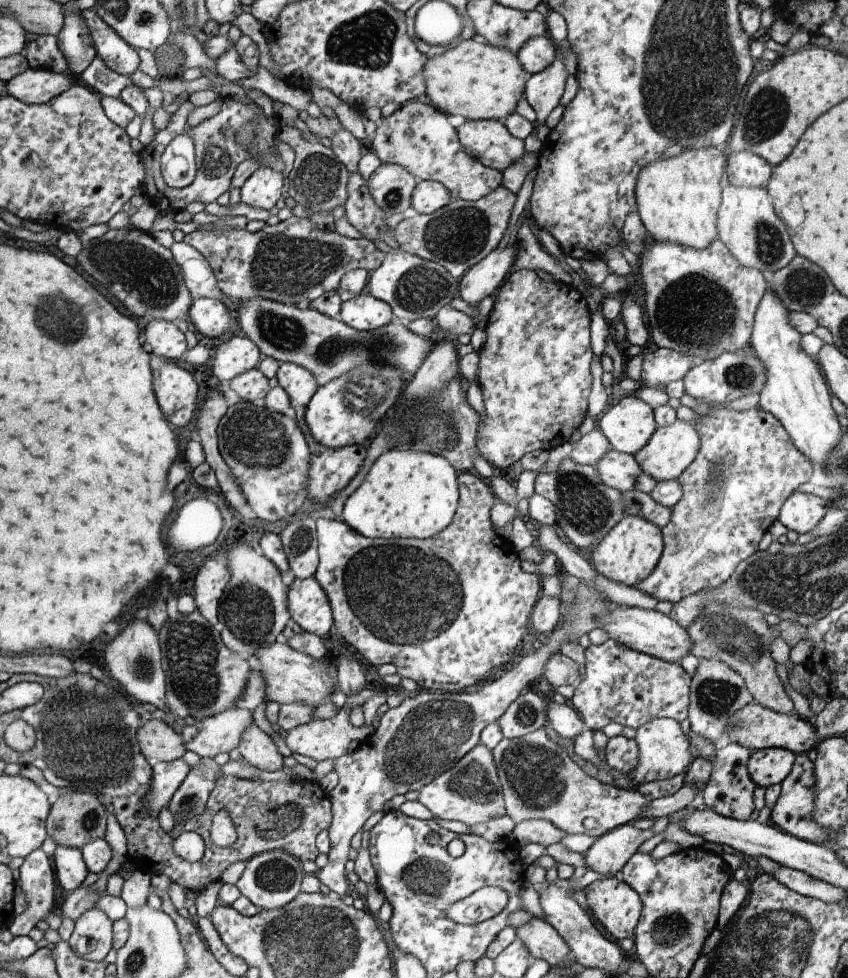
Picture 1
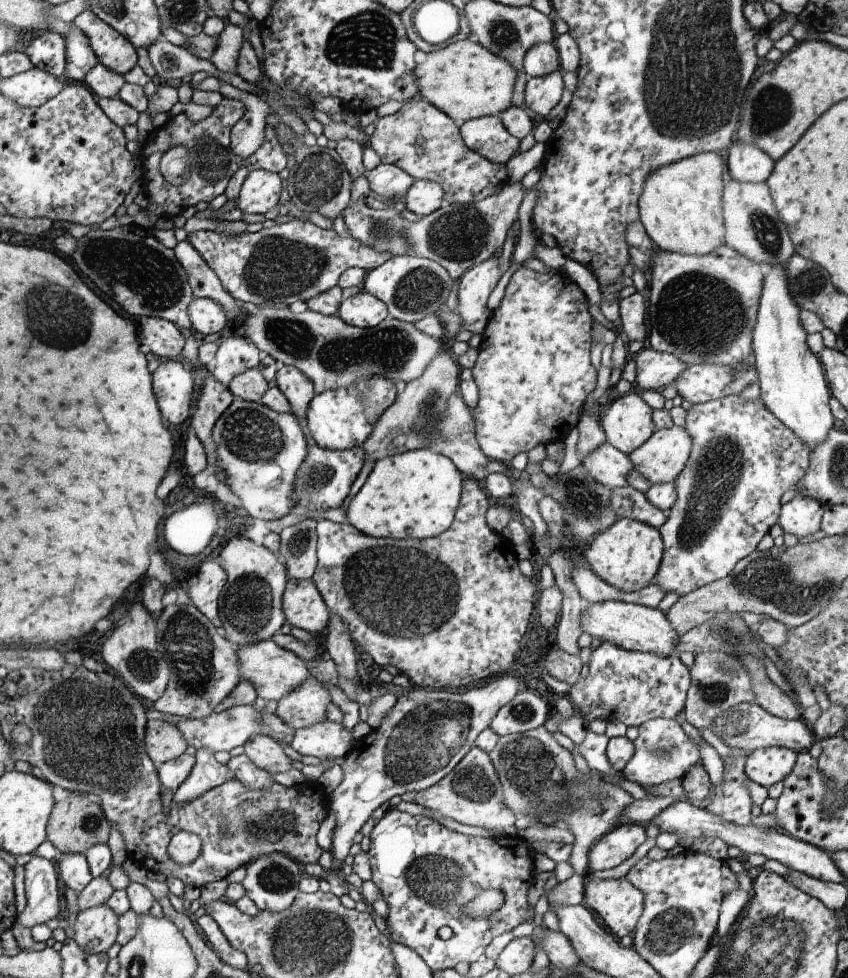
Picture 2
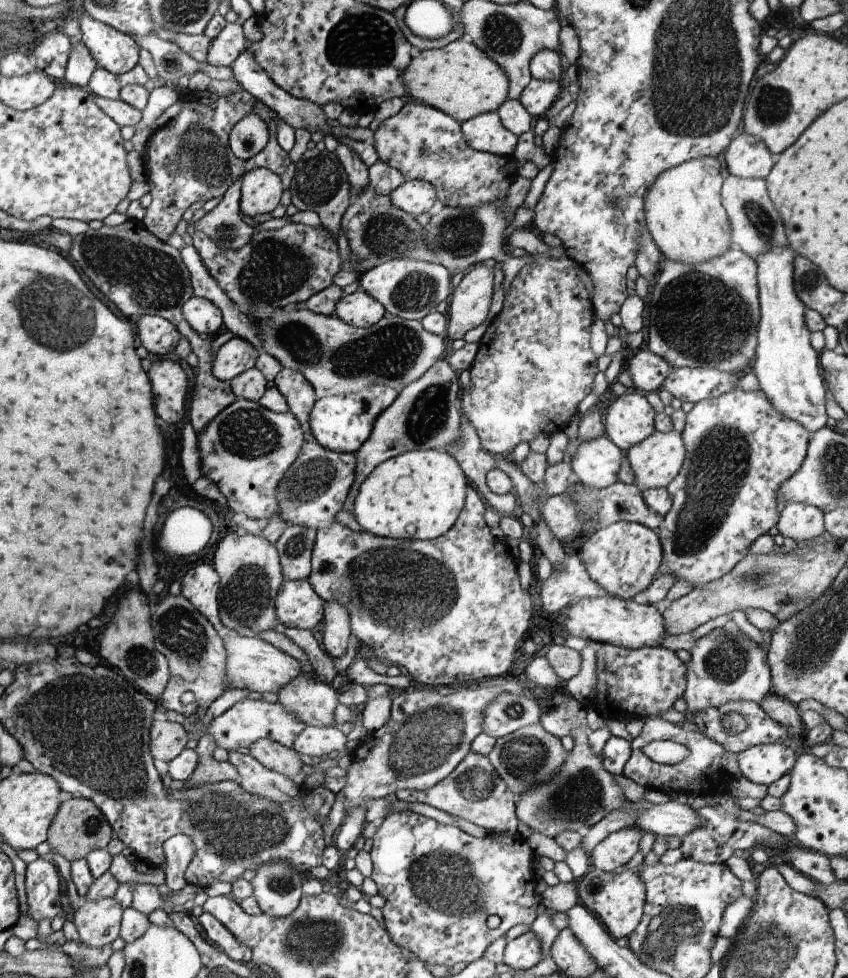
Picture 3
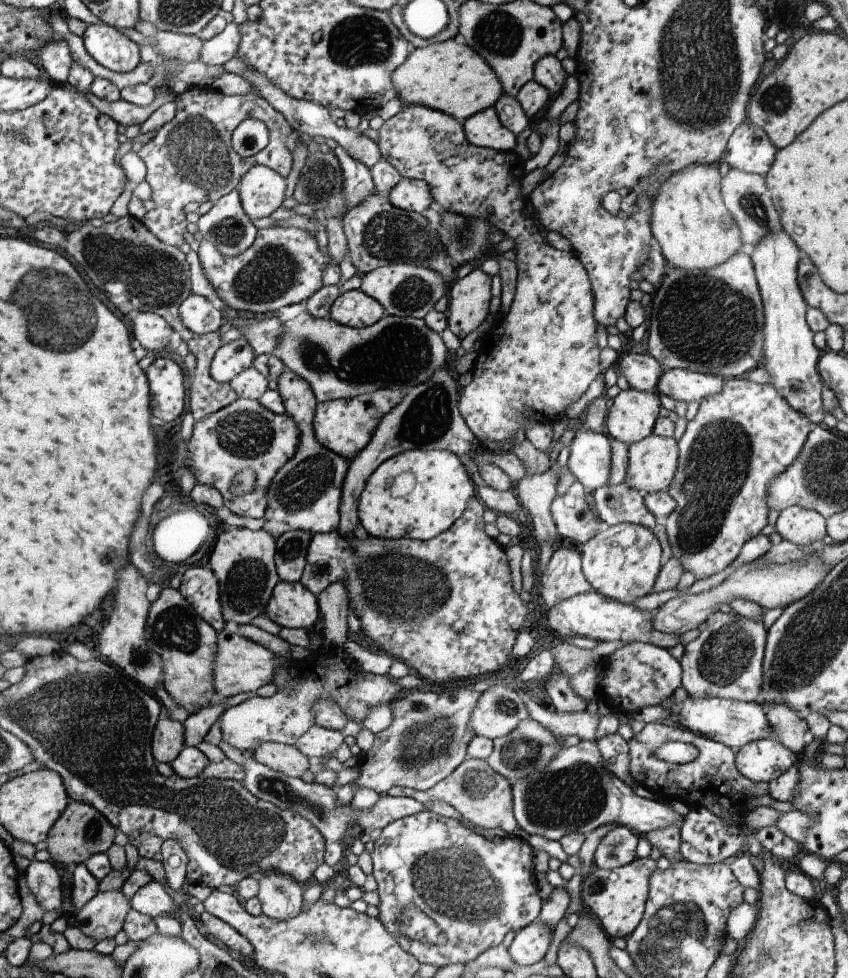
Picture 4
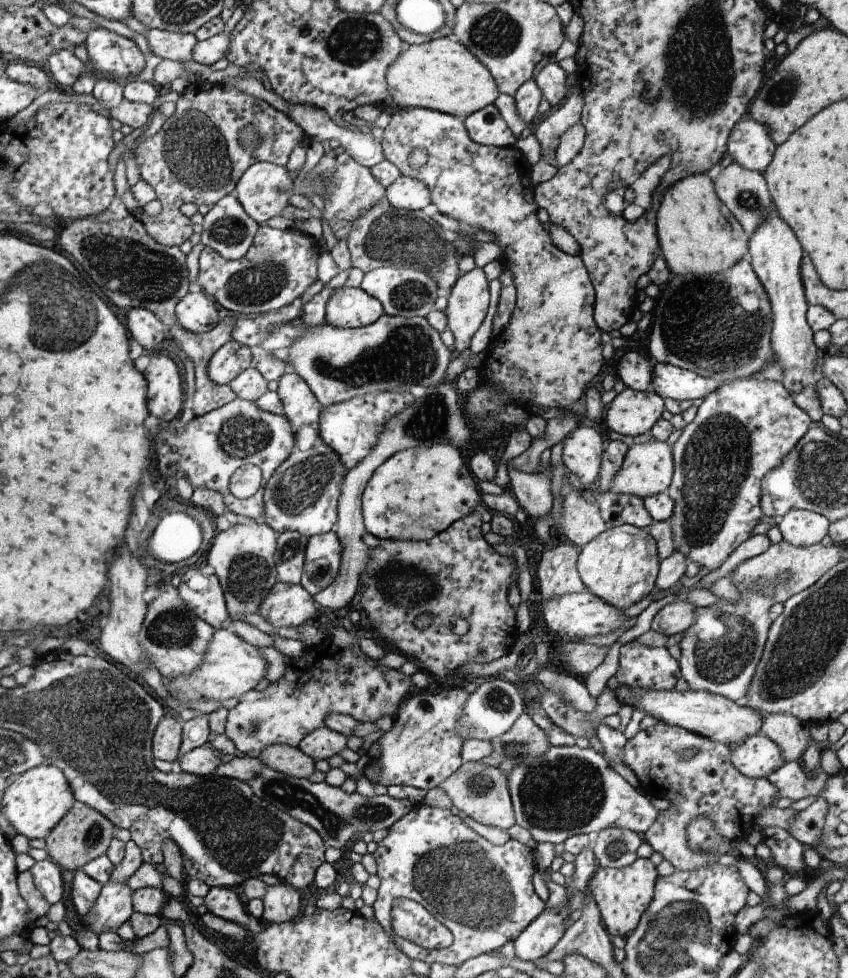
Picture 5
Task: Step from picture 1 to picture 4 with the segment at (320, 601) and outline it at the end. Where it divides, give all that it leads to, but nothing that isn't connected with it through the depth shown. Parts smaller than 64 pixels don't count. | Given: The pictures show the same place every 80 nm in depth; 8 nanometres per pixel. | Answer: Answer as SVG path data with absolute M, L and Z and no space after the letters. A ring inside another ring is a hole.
M280 581L275 586L274 596L267 600L266 614L274 624L288 628L309 629L318 620L318 603L303 583Z

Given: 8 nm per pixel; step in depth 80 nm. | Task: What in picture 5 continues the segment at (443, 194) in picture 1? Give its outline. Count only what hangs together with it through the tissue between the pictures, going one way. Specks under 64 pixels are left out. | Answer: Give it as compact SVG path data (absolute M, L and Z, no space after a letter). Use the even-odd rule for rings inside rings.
M400 175L385 188L390 204L398 210L422 211L431 203L431 191L428 186L409 176Z

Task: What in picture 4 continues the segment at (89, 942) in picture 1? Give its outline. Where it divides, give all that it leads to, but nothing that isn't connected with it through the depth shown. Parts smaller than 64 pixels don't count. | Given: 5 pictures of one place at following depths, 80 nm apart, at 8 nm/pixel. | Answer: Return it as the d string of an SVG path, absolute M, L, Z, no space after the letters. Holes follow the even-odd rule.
M122 889L100 891L78 911L78 924L86 936L95 938L99 943L103 938L116 936L123 929L130 910L131 902Z

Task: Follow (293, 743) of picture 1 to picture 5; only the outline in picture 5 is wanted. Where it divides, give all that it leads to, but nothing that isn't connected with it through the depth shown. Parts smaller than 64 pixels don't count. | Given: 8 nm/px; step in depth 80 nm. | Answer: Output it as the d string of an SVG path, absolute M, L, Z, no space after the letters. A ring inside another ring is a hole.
M320 727L304 737L298 747L316 761L328 760L346 748L346 735L334 732L331 727Z

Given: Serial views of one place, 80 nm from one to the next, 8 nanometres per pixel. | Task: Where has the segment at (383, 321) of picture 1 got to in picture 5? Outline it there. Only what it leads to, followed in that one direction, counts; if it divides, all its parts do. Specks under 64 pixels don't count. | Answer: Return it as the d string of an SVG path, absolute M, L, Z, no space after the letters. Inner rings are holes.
M344 286L335 289L325 306L326 324L339 329L365 327L384 314L383 303L362 290L362 287Z

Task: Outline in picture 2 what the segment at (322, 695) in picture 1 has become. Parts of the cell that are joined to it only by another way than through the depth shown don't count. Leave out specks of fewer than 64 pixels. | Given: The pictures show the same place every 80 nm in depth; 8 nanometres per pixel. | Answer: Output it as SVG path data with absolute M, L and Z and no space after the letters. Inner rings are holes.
M272 639L237 646L236 658L242 676L240 680L251 682L256 689L257 696L266 701L270 699L279 701L287 697L287 694L295 688L301 687L310 677L319 677L315 668L310 674L304 659L292 651L284 650L284 647L279 647Z

